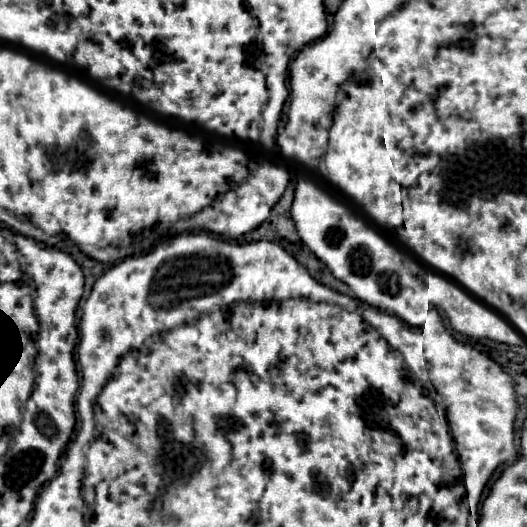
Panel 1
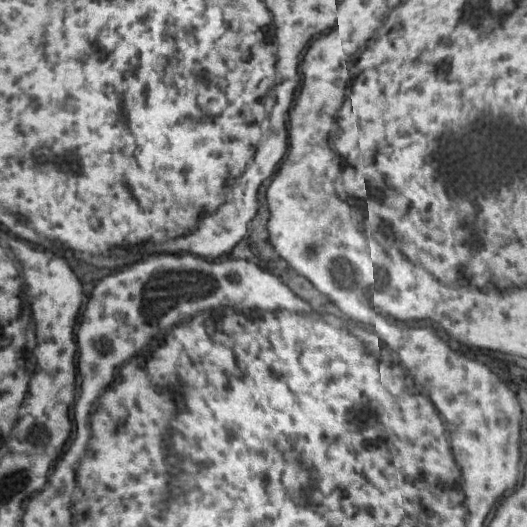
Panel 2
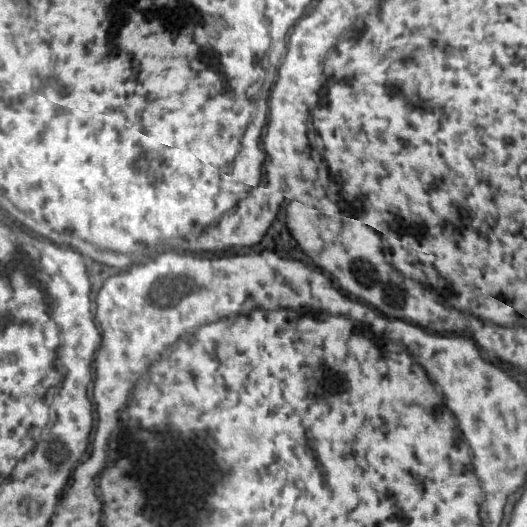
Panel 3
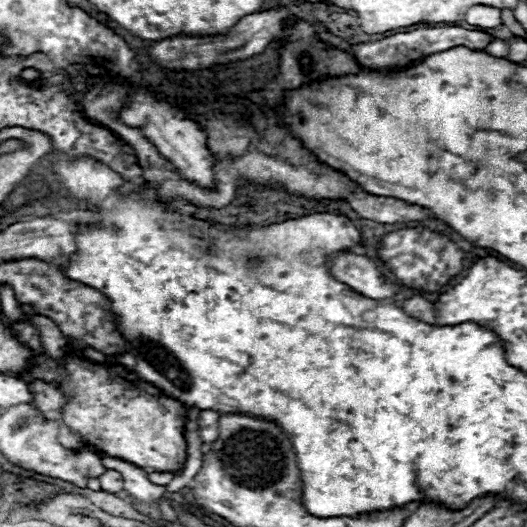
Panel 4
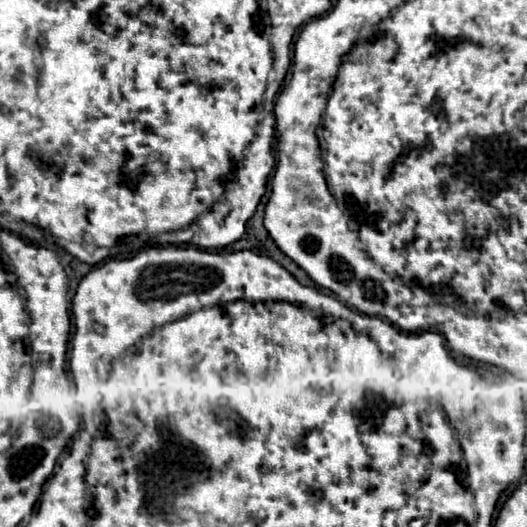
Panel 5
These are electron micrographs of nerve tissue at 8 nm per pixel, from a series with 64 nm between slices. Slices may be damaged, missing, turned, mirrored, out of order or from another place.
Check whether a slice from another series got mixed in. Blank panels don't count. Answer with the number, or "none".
4

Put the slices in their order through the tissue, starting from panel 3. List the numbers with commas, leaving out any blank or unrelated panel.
3, 5, 1, 2

